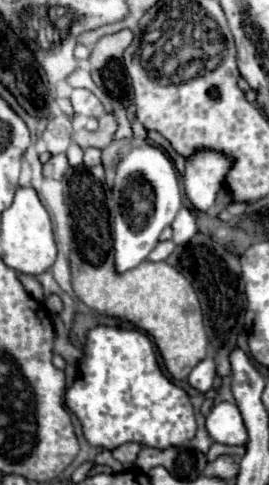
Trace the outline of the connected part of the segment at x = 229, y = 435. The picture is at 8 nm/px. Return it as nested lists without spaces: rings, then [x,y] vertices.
[[[218,402],[210,410],[206,418],[206,430],[214,442],[226,446],[246,446],[248,442],[244,420],[238,406],[232,402]]]

